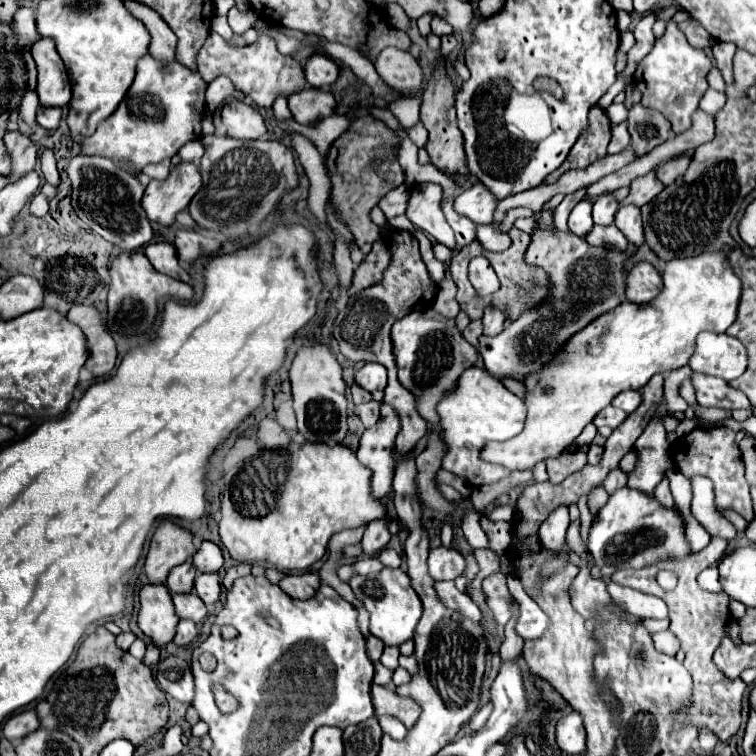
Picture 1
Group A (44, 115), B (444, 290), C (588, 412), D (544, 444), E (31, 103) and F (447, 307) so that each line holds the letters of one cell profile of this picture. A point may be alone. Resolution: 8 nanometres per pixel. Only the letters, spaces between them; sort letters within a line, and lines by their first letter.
A
B F
C D
E

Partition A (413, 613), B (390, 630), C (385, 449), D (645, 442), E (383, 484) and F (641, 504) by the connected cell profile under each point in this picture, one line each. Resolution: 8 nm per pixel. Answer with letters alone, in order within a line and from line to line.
A B
C E
D
F

